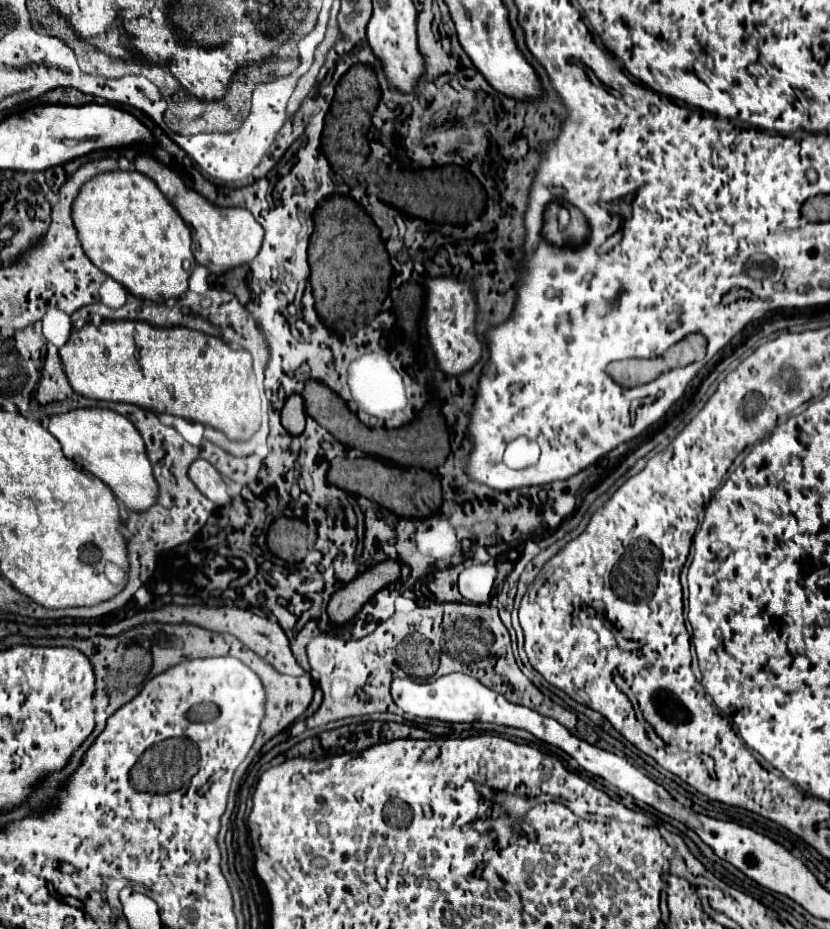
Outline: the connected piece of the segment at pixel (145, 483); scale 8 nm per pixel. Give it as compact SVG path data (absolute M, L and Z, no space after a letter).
M79 408L51 416L49 432L59 440L63 454L105 482L127 510L143 512L157 502L157 482L143 438L125 416L105 408Z

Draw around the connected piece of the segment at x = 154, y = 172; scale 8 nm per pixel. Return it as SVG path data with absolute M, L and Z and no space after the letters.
M139 156L135 160L135 168L137 168L137 172L149 176L157 184L157 188L165 194L165 198L179 212L183 222L191 228L191 238L193 238L191 248L193 248L193 256L195 256L197 264L205 266L211 274L221 276L221 274L225 274L225 272L229 272L241 264L251 262L257 256L261 242L263 242L263 228L253 218L253 214L249 210L245 210L245 208L221 208L221 206L211 204L201 194L189 190L173 170L159 164L151 156Z

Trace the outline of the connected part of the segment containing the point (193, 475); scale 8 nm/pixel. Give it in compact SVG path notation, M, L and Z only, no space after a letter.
M195 460L189 468L189 478L199 488L203 496L207 496L217 506L227 506L231 496L227 494L227 484L219 476L219 472L207 460Z

